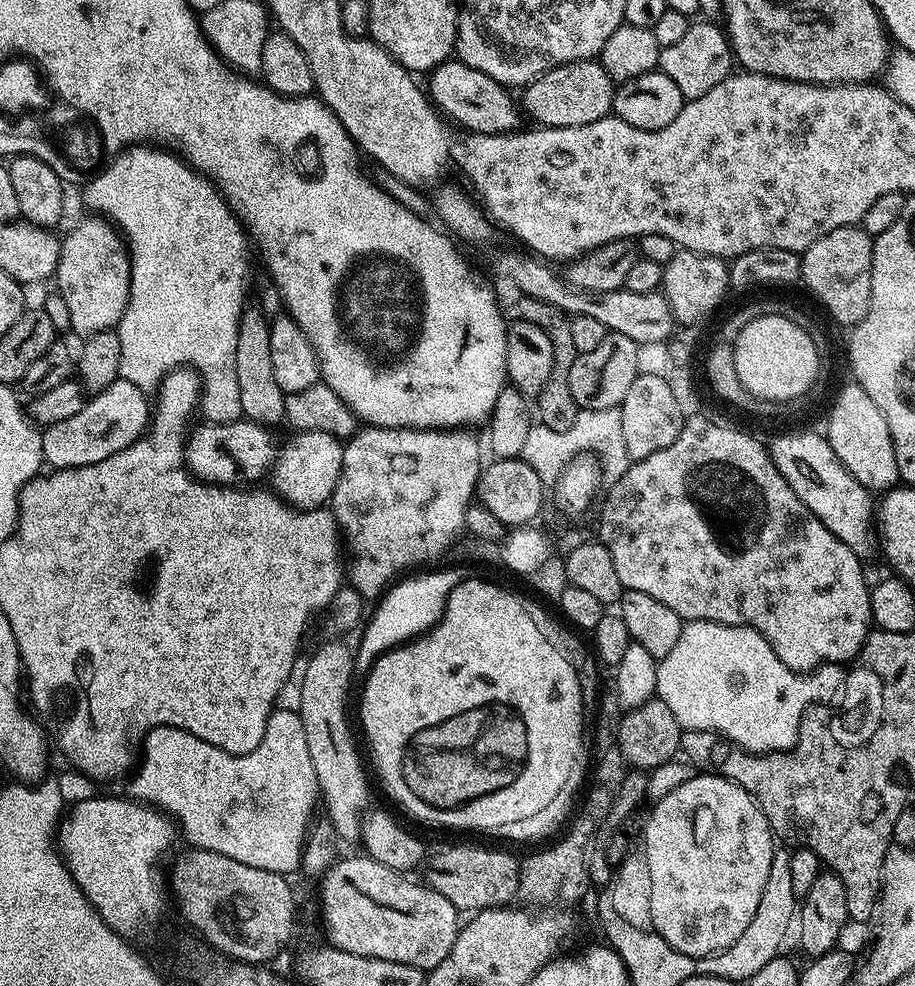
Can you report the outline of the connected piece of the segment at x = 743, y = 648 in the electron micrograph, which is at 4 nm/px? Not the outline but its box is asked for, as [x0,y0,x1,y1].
[656,620,836,754]

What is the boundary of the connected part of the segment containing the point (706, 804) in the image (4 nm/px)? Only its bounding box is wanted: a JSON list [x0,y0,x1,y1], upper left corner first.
[642,774,774,959]

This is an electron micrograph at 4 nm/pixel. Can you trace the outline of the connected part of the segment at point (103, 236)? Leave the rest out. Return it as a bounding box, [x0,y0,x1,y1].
[54,220,132,338]

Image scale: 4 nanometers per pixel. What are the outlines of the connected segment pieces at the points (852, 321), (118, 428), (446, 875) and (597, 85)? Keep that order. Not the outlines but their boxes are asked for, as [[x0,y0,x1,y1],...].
[[800,226,873,326],[42,379,150,469],[431,844,518,914],[522,59,614,128]]

